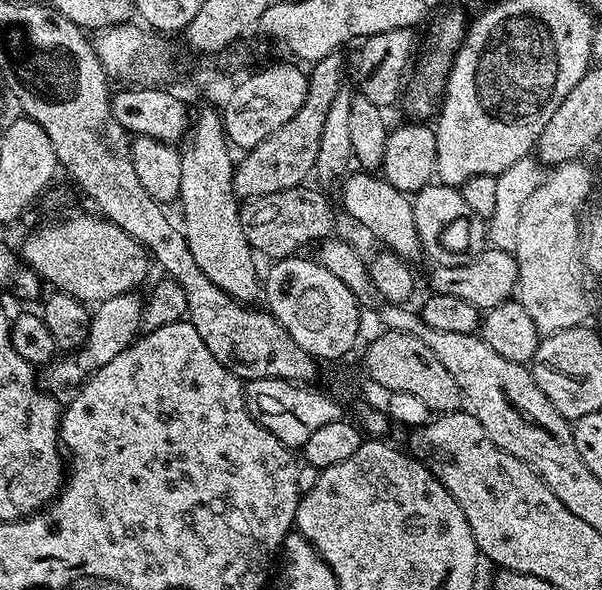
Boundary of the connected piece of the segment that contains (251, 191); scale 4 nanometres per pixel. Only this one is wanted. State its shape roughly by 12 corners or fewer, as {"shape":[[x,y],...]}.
{"shape":[[344,51],[308,73],[289,122],[240,157],[242,201],[300,188],[314,175]]}

